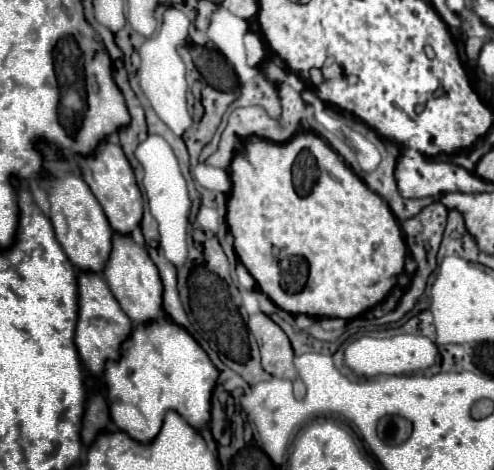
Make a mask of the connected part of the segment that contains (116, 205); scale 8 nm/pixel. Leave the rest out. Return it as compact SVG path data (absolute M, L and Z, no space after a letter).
M107 139L93 157L79 157L77 159L83 181L89 185L89 189L93 191L93 195L97 197L99 205L103 207L109 225L115 233L133 233L141 221L143 221L143 197L141 191L137 187L133 169L127 161L127 157L123 155L121 145L117 145L117 141Z

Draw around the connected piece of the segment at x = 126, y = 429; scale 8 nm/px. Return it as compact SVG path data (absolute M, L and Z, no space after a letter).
M153 321L133 329L121 347L119 361L107 361L103 373L115 427L139 443L153 441L159 435L169 409L177 411L189 425L195 425L195 429L205 429L211 421L211 395L217 377L217 367L209 361L199 343L171 321Z

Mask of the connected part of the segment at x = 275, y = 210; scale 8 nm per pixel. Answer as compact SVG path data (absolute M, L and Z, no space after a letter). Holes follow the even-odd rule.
M299 133L287 145L249 137L235 153L231 181L233 191L227 199L227 225L235 237L235 253L259 289L283 311L317 319L355 319L381 303L395 287L407 257L401 227L389 205L345 167L339 155L319 135ZM301 151L309 151L315 165L301 161L299 171L293 171L293 163L297 163Z

